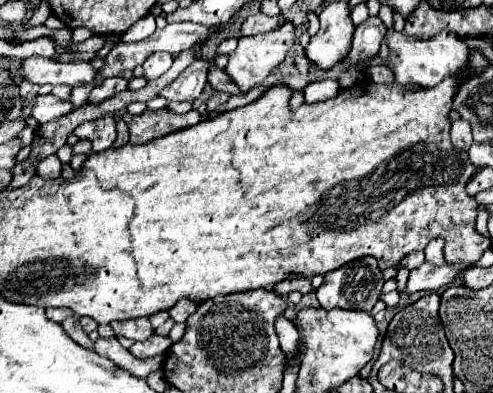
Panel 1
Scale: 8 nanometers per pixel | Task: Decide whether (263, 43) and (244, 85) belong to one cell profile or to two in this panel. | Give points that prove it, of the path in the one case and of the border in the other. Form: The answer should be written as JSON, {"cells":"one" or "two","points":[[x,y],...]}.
{"cells":"one","points":[[253,79]]}

